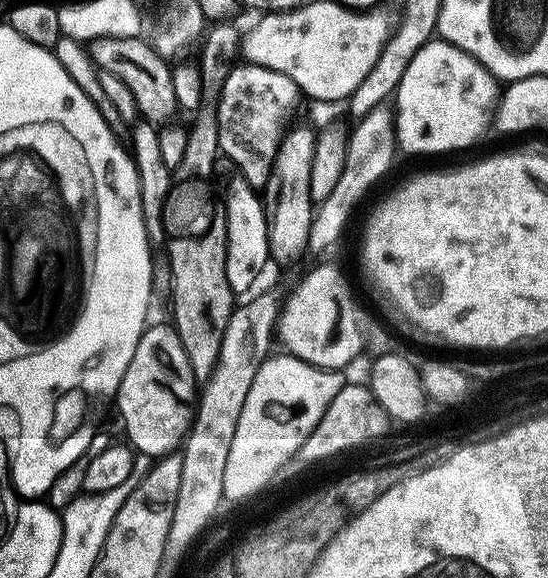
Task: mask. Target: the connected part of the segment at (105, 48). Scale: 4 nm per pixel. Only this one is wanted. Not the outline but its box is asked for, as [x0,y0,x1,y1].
[89,38,180,125]

